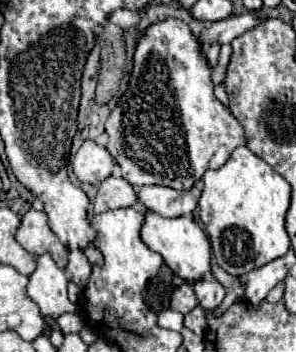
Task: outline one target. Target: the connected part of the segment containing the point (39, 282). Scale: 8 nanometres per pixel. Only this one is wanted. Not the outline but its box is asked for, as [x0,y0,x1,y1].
[27,254,79,318]

